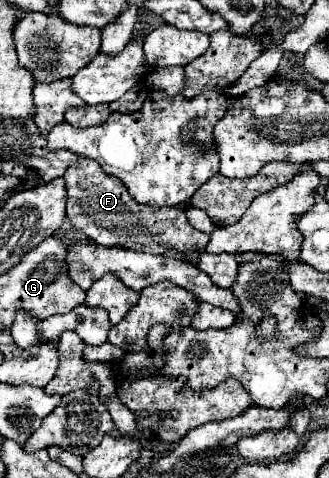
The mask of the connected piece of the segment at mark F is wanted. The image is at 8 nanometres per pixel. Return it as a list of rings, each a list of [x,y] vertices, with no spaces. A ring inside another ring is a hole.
[[[77,156],[64,174],[67,189],[67,218],[71,224],[83,232],[89,240],[101,246],[123,246],[135,252],[163,254],[165,250],[203,250],[209,234],[195,230],[185,216],[183,208],[155,208],[149,204],[139,204],[129,194],[127,186],[119,178],[105,174],[99,162]],[[153,234],[163,234],[153,238]]]

